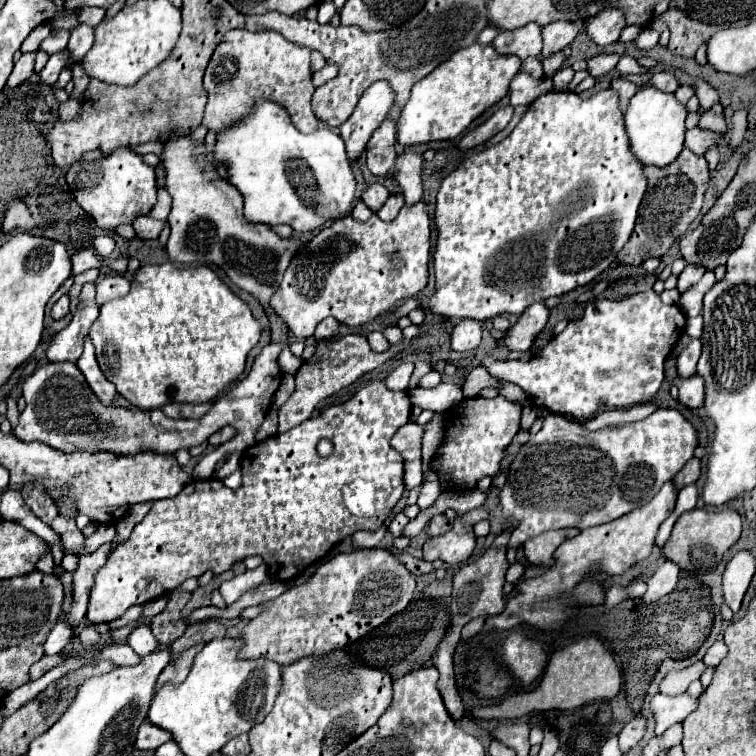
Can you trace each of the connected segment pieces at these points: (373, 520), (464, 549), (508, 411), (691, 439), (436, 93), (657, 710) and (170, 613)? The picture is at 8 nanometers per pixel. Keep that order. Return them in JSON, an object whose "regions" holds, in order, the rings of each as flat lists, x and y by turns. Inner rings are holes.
{"regions":[[[371,382,369,386,365,386,363,390,359,390,349,402,331,406,331,408,325,410,319,418,305,420,301,426,297,426,297,428,293,428,293,430,289,430,289,432,285,432,285,434,277,434,277,436,273,436,273,438,267,438,267,440,257,442,255,446,247,448,247,450,241,454,241,474,243,474,243,484,241,484,241,488,229,490,229,488,223,486,223,482,221,482,219,478,193,480,193,482,189,482,175,498,157,500,157,502,153,504,153,508,149,510,149,514,133,528,131,536,129,536,125,542,117,544,117,550,111,552,107,564,97,572,97,576,95,576,95,586,93,586,93,590,91,590,89,610,87,610,89,622,93,622,93,624,107,624,107,622,111,622,111,620,117,620,119,616,125,614,127,608,137,606,137,604,145,604,145,602,149,602,149,600,153,600,153,598,159,598,159,596,163,596,163,592,177,588,177,586,179,586,181,582,185,582,187,578,197,578,197,576,205,574,207,570,211,570,213,574,223,574,223,572,231,570,231,566,233,566,235,562,241,562,241,560,245,560,247,556,261,556,263,562,265,562,267,568,269,568,269,570,267,570,267,572,269,572,269,578,271,578,271,580,279,580,279,582,287,582,287,580,293,580,295,576,299,576,301,572,305,572,313,562,317,562,317,558,325,558,331,548,335,548,343,538,351,536,353,532,357,532,357,530,371,530,371,532,375,532,377,528,381,528,381,526,385,524,389,512,393,510,393,506,399,502,399,498,401,498,403,492,405,492,405,484,403,484,403,460,401,460,401,454,399,454,397,450,393,450,389,442,391,442,393,434,395,434,401,426,405,426,405,424,409,422,409,416,411,416,411,402,409,402,407,392,393,392,393,390,387,390,385,382],[321,438,327,438,327,440,333,442,333,452,331,452,331,456,327,456,327,458,319,456,319,452,317,452,317,448,315,448],[357,478,371,480,371,482,377,486,377,496,375,496,375,510,377,510,377,512,375,512,375,516,371,516,371,518,353,516,353,514,347,510,347,506,343,504,341,488,343,488,345,484,357,480]],[[457,516,453,528,447,534,429,538,423,546,423,560,443,560,447,564,461,564,465,562,475,548,475,534,473,526,463,524]],[[495,396,491,400,487,398,463,398,459,404,455,404,455,408,449,408,445,412,445,438,441,448,437,448,435,452,435,462,439,458,439,464,433,466,433,470,437,474,445,474,451,480,451,490,471,490,477,486,477,482,483,476,493,476,497,474,501,460,503,460,503,452,505,448,511,444,513,436,521,430,521,404,517,402,509,402,505,396]],[[659,408,641,422,631,422,619,428,603,428,597,432,587,432,579,422,569,422,559,414,549,414,543,428,531,436,531,440,515,456,507,482,501,488,501,506,503,516,507,518,505,528,511,522,517,522,517,528,511,530,509,548,517,548,527,538,539,536,547,530,585,530,589,526,599,526,625,516,627,512,647,504,665,482,673,480,687,460,693,458,697,446,697,430,675,408]],[[471,44,469,48,457,50,449,60,413,86,411,98,397,122,397,142,401,146,415,146,437,140,455,140,477,116,507,96,509,84,519,70,521,60,517,56,497,54,493,46]],[[657,694,651,700,651,708,653,708,653,716,657,720,657,728,655,734,663,734,669,726,683,722,691,712,695,712,695,706,699,704,699,698,685,694,679,696,665,696,665,694]],[[172,592,164,612,153,618,153,634,161,644,173,644,183,636,187,624,181,618,181,610,191,598,190,592]]]}

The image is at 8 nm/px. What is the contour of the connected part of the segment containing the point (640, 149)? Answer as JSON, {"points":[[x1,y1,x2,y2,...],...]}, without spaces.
{"points":[[643,86,637,90,637,94,631,98,629,108,625,112,625,128,631,140,633,154,643,164,653,166,667,166,671,164,679,152,683,150,685,140,685,118,687,118,687,106,681,104,675,94,661,92,657,86]]}

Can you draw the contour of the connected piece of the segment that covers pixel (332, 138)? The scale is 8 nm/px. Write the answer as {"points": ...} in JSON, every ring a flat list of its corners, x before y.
{"points":[[257,100,249,116,223,128,223,132,217,134,213,154,215,162,219,166,225,166,227,182,233,184,243,194,245,198,243,212,245,218,251,222,263,222,269,226,289,224,295,232,305,234,325,226,327,220,341,218,353,204,355,176,347,160,345,142,341,140,341,136,331,128,317,128,311,134,299,132,293,126,285,108,275,102]]}

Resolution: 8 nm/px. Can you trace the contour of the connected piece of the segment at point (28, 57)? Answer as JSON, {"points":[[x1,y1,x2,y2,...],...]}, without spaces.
{"points":[[23,54,15,62,15,68,13,68,13,72,11,72,11,76,9,76,9,80,7,80,3,90,9,92,9,90,19,88,19,84,27,82,31,78,31,74,33,74,33,62,35,62,35,54]]}

